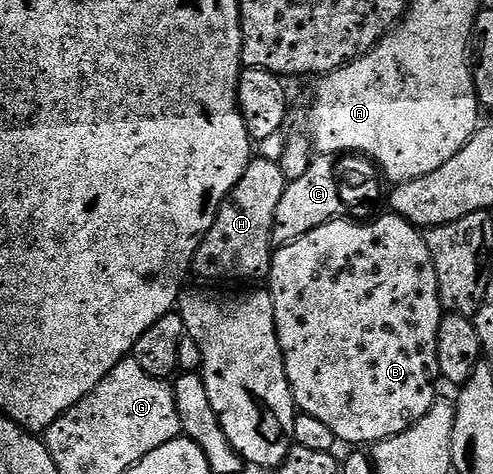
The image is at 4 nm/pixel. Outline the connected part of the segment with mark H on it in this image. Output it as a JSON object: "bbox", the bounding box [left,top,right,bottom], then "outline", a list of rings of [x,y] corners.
{"bbox":[193,158,288,282],"outline":[[[259,158],[252,159],[250,166],[245,170],[245,174],[241,174],[241,178],[233,186],[233,190],[221,202],[221,206],[217,210],[217,218],[213,222],[213,226],[209,226],[209,234],[205,234],[205,238],[201,242],[201,246],[195,255],[195,262],[193,265],[194,275],[199,275],[203,282],[215,282],[211,280],[263,280],[266,281],[271,275],[271,257],[273,255],[273,245],[271,239],[273,238],[273,218],[277,214],[277,206],[281,203],[281,194],[285,194],[288,186],[288,180],[281,170],[278,159],[259,160]]]}

